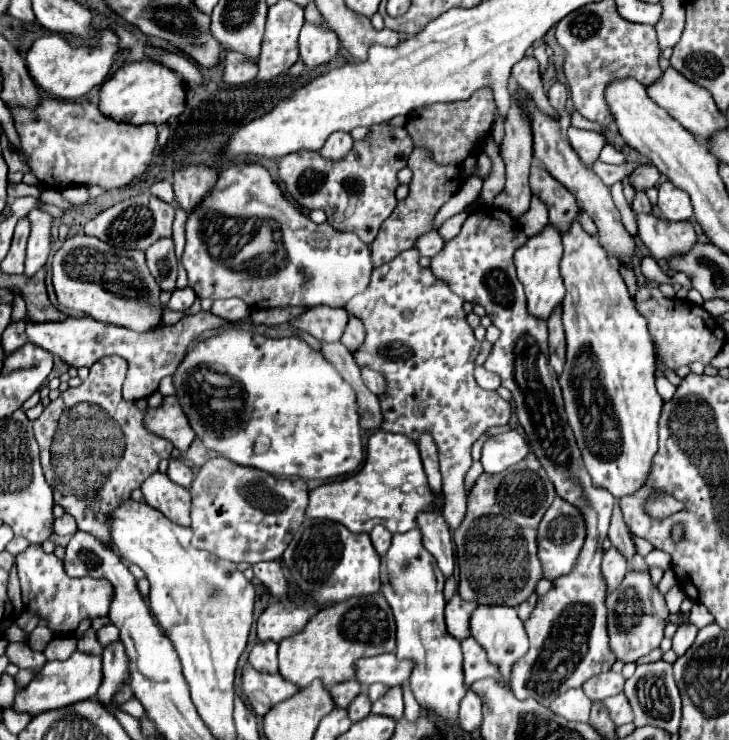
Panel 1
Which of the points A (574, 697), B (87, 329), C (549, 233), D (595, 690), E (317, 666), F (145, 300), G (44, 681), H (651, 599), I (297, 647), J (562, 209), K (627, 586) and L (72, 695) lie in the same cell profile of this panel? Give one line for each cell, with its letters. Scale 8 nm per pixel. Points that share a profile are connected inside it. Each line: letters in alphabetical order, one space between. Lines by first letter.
A
B
C
D
E I
F
G L
H K
J

